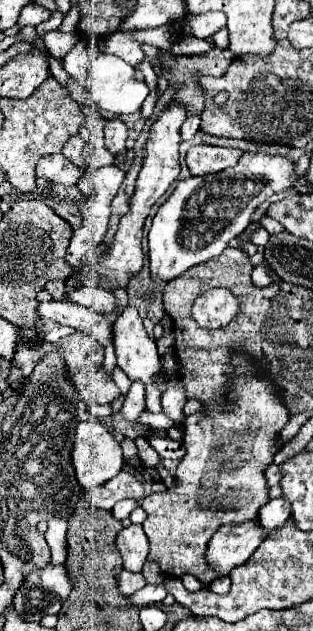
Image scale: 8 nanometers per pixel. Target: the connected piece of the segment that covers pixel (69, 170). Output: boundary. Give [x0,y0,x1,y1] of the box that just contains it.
[37,156,85,186]

